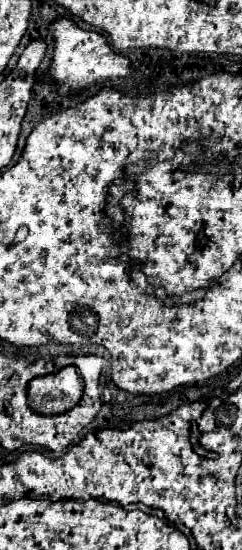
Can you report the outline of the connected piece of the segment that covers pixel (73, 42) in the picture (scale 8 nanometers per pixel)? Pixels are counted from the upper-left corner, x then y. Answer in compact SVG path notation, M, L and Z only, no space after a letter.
M61 18L51 24L51 32L55 36L55 52L53 52L53 64L51 64L51 74L55 78L55 84L59 92L67 94L73 90L83 90L97 80L127 80L131 70L131 64L125 56L115 54L111 46L105 42L105 38L97 32L87 32L77 28L71 20Z

